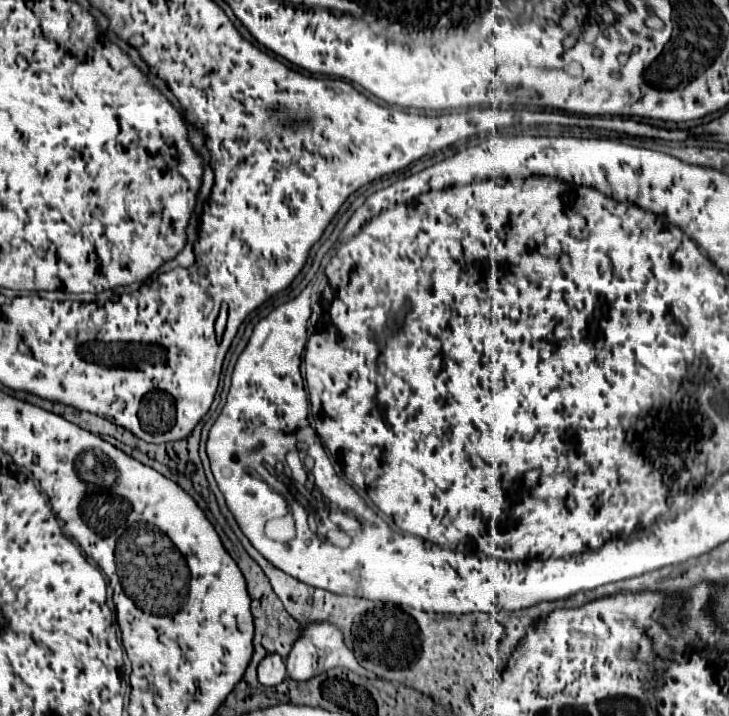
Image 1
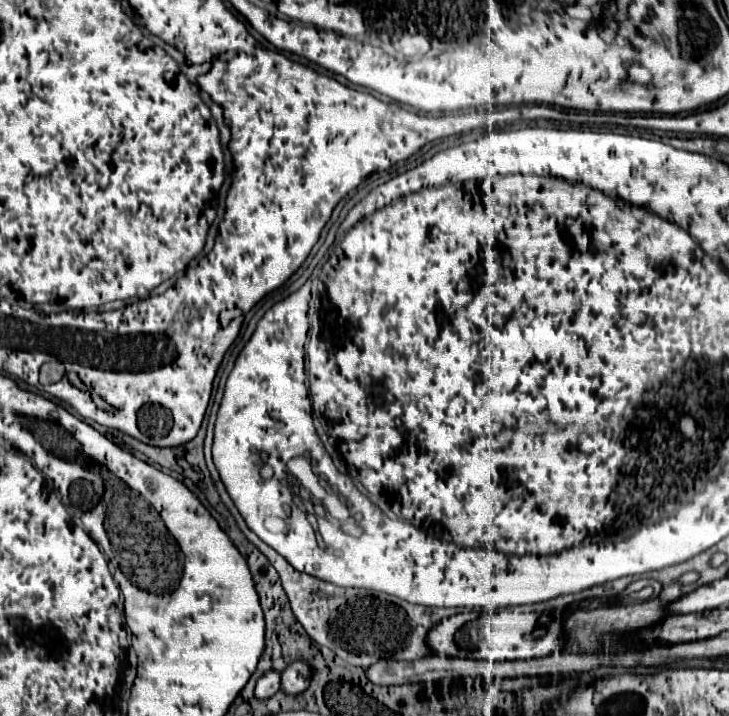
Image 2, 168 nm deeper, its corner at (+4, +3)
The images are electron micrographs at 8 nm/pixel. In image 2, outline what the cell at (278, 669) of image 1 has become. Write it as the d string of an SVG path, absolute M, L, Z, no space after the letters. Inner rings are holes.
M268 670L258 682L256 682L256 698L270 698L274 696L274 692L280 690L280 672L278 670Z

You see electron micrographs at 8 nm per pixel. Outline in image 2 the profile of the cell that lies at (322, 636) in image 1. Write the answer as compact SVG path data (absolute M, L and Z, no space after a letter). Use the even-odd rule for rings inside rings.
M298 660L292 662L284 672L282 672L282 690L286 690L288 694L300 694L304 692L304 684L310 678L310 666L306 666L306 662Z

